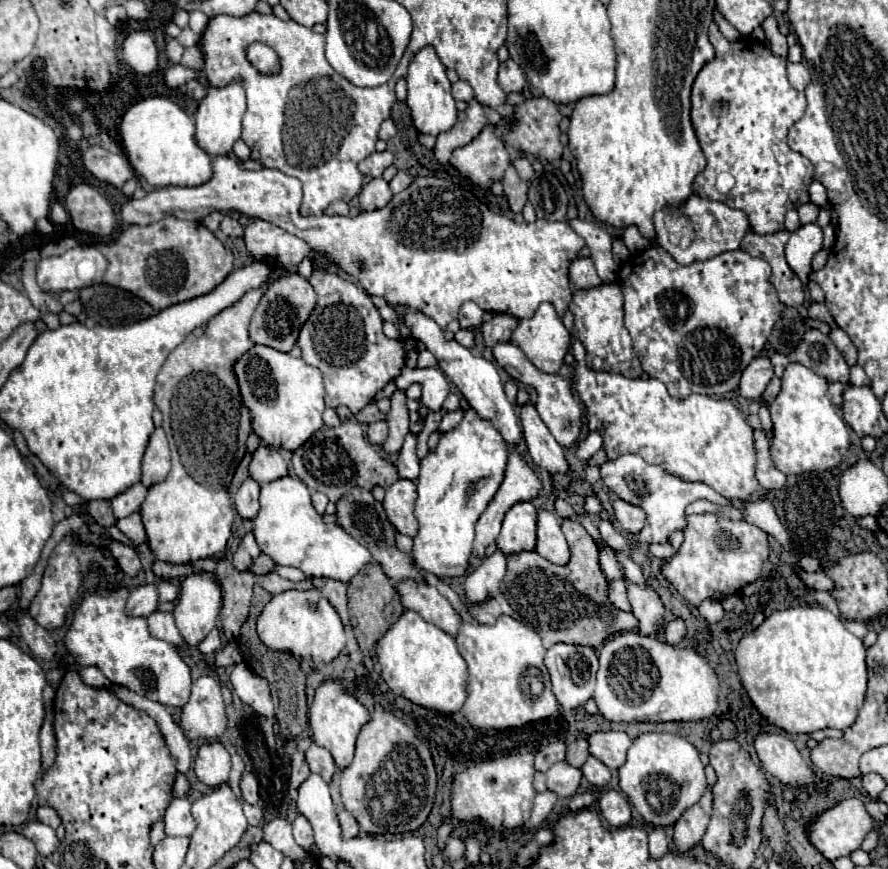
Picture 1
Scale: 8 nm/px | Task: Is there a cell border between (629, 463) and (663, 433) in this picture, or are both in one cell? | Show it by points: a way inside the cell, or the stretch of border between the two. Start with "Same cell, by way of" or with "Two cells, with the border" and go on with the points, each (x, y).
Two cells, with the border (606, 461), (614, 461), (624, 454), (637, 454), (648, 464), (660, 466), (664, 472), (670, 473), (672, 476), (677, 476), (685, 481), (692, 481)

